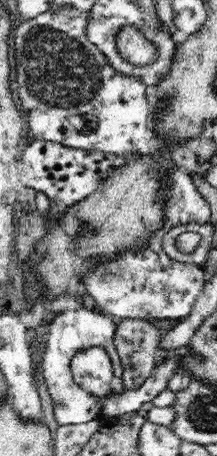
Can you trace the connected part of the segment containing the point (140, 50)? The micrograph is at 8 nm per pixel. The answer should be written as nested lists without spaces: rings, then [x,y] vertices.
[[[123,27],[116,36],[116,49],[132,64],[151,63],[157,50],[138,27]]]

